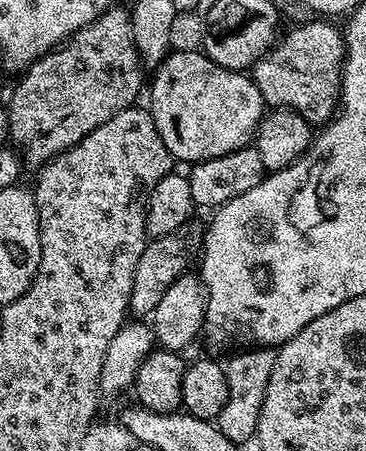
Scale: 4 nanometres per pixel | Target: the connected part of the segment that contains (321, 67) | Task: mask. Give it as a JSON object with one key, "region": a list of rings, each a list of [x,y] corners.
{"region":[[[330,21],[295,24],[255,63],[253,77],[268,107],[295,110],[312,124],[326,124],[334,119],[341,102],[345,47],[343,34],[327,22]]]}

